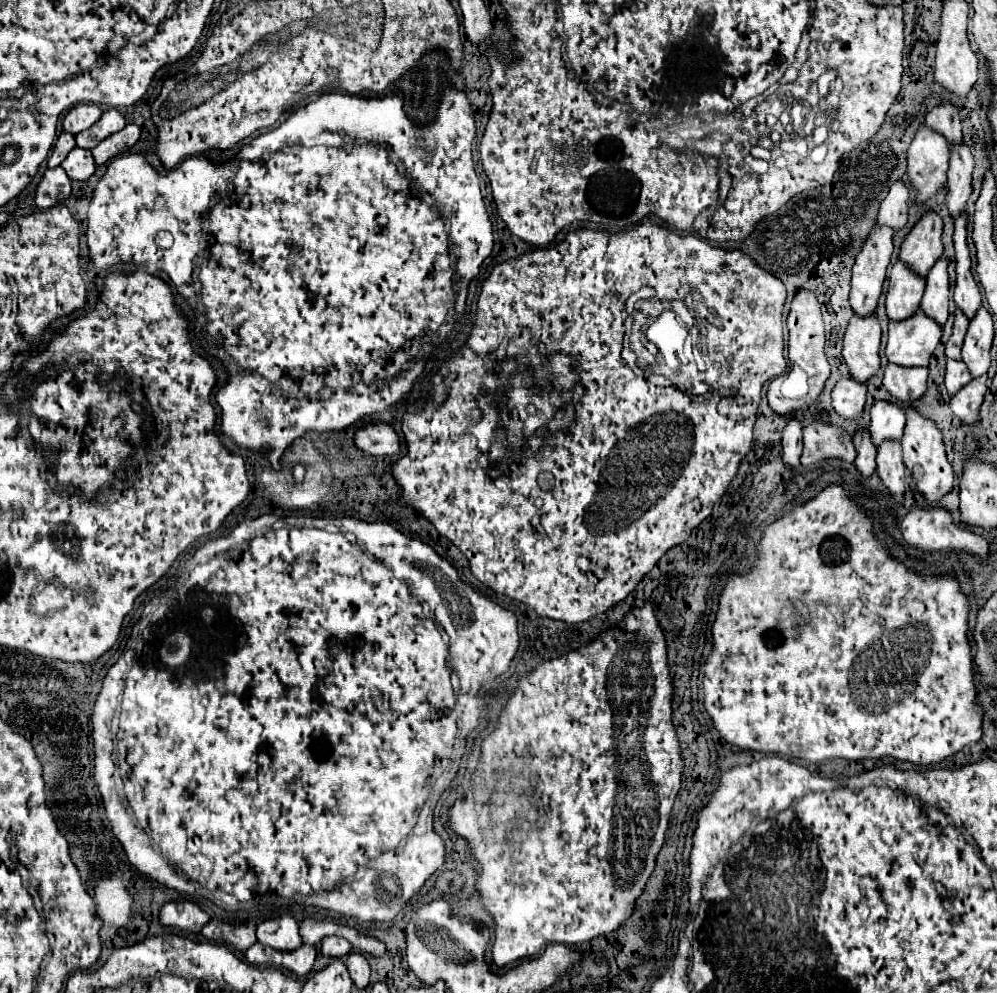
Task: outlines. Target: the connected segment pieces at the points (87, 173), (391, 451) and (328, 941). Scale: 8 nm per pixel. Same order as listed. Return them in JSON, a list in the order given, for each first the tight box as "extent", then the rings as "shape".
[{"extent":[61,148,95,180],"shape":[[[73,148],[61,166],[71,180],[89,180],[95,174],[95,160],[85,148]]]},{"extent":[355,424,401,456],"shape":[[[371,424],[355,434],[359,450],[373,456],[395,456],[401,450],[399,436],[389,424]]]},{"extent":[321,936,351,958],"shape":[[[327,936],[323,942],[321,942],[321,954],[325,958],[345,958],[351,954],[351,944],[343,938],[337,938],[337,936]]]}]

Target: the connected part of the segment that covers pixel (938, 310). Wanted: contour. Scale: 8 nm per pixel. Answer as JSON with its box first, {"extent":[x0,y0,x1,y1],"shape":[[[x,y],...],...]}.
{"extent":[921,258,949,326],"shape":[[[939,258],[939,262],[927,274],[927,286],[921,300],[921,310],[945,326],[947,322],[947,302],[949,302],[949,278],[947,278],[947,262]]]}

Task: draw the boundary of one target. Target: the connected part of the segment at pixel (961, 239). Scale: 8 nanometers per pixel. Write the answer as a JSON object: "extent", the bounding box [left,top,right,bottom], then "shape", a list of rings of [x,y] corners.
{"extent":[955,214,981,320],"shape":[[[967,214],[955,220],[955,264],[957,264],[957,284],[955,284],[955,306],[971,320],[981,306],[981,292],[971,276],[971,260],[967,248]]]}

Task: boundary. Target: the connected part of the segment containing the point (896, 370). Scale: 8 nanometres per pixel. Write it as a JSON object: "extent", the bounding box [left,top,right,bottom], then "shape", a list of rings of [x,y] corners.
{"extent":[883,364,927,406],"shape":[[[887,364],[883,386],[897,402],[911,406],[927,392],[927,368],[903,368]]]}

